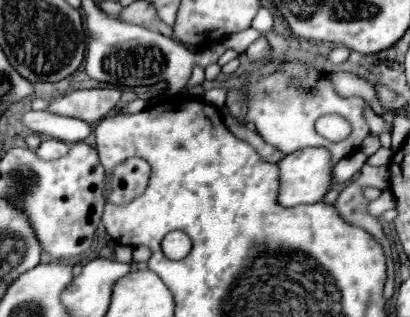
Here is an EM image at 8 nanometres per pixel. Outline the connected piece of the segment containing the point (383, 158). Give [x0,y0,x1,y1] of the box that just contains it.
[368,147,394,165]

